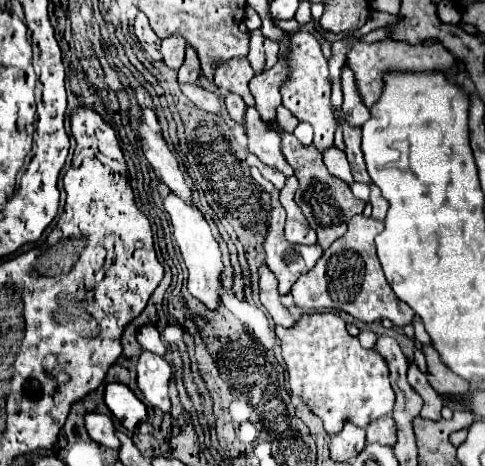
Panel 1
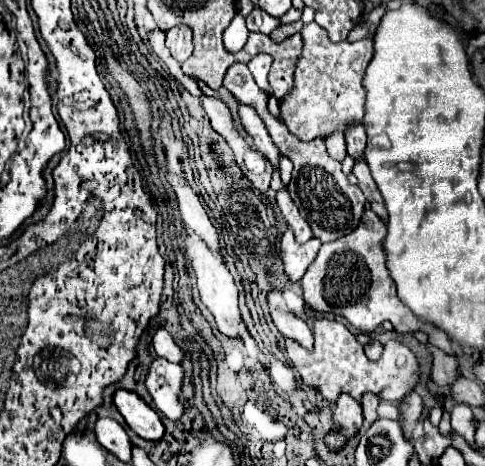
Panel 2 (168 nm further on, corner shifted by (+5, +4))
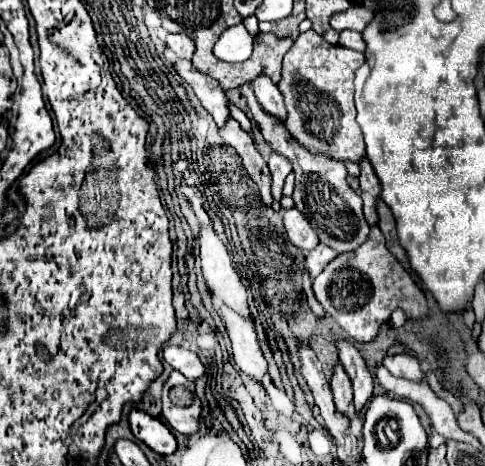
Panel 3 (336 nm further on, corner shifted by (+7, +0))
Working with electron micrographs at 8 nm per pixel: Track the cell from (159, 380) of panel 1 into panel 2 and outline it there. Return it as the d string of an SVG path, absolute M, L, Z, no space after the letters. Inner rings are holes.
M156 358L150 364L146 388L154 398L156 408L170 420L178 420L184 414L182 380L184 380L184 368L180 364L166 362L164 358Z

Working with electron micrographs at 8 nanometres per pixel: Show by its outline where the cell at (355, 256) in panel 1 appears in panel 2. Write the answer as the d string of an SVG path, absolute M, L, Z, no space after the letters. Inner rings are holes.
M368 208L366 220L360 222L360 226L336 240L322 244L316 260L310 264L308 272L304 274L302 290L304 300L316 310L316 312L340 312L356 330L362 332L374 332L384 320L390 320L394 324L396 332L416 332L422 330L430 336L432 344L440 348L442 352L454 356L454 348L446 336L444 330L438 330L436 326L430 326L428 322L422 322L398 296L394 280L390 278L390 272L386 270L386 254L382 250L382 242L386 238L386 226L384 222Z

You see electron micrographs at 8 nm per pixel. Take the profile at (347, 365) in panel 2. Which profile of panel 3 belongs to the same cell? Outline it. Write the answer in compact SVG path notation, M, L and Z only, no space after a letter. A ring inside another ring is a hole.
M396 354L396 356L386 356L384 358L384 366L390 370L392 376L400 376L400 378L408 378L414 382L426 380L426 374L420 368L420 362L414 356L408 354Z

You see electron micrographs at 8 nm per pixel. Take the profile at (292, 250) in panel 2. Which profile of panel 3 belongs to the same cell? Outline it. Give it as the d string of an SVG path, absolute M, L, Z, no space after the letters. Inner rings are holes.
M318 244L316 248L312 248L310 252L306 252L306 270L308 274L314 278L316 274L320 274L320 270L336 256L336 252L332 248L328 248L326 244Z

